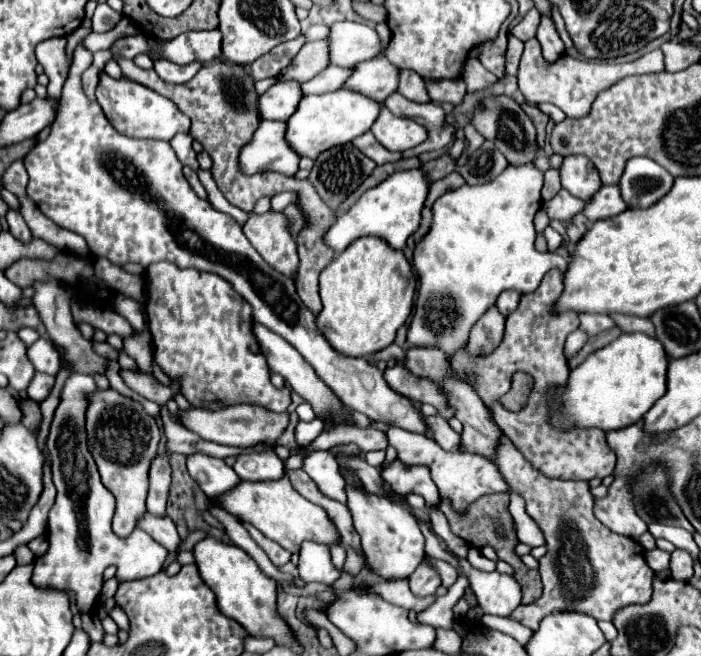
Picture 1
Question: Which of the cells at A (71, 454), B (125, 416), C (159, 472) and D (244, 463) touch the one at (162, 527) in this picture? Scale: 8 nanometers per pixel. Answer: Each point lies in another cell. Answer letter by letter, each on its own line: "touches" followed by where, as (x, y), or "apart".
A: touches (153, 539)
B: touches (139, 520)
C: touches (156, 515)
D: apart

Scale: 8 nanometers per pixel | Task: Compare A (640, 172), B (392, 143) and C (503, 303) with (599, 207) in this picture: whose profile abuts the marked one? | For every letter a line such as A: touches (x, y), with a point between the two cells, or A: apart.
A: touches (621, 196)
B: apart
C: apart

